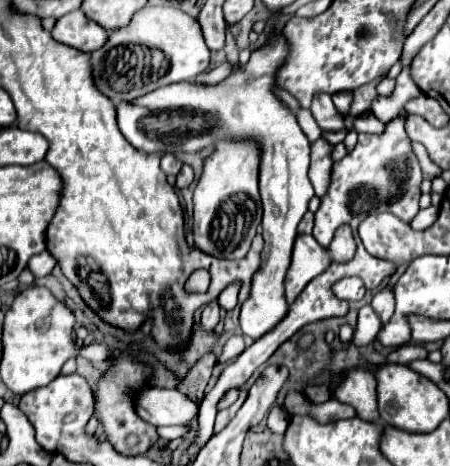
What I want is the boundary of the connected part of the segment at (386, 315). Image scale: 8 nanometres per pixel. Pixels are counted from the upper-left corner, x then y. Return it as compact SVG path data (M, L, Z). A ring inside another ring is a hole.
M381 290L373 296L371 300L371 308L375 310L375 314L381 318L381 322L387 322L393 316L393 308L395 308L395 300L393 300L393 290Z

